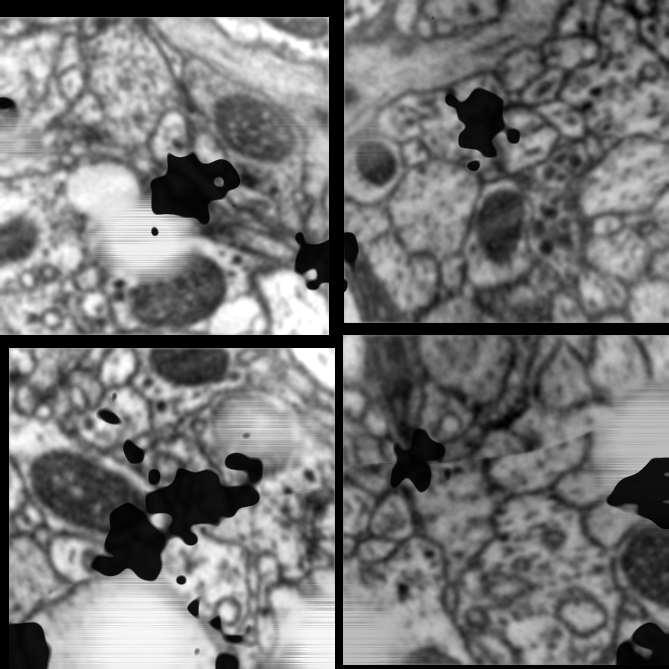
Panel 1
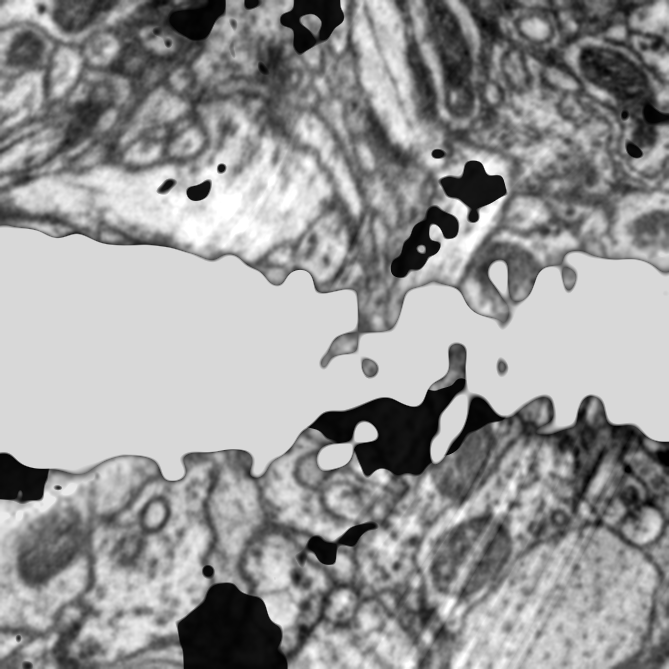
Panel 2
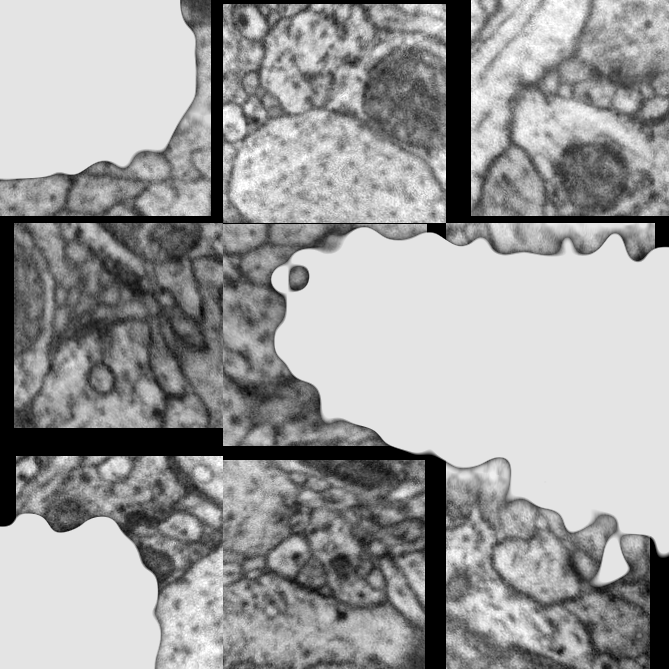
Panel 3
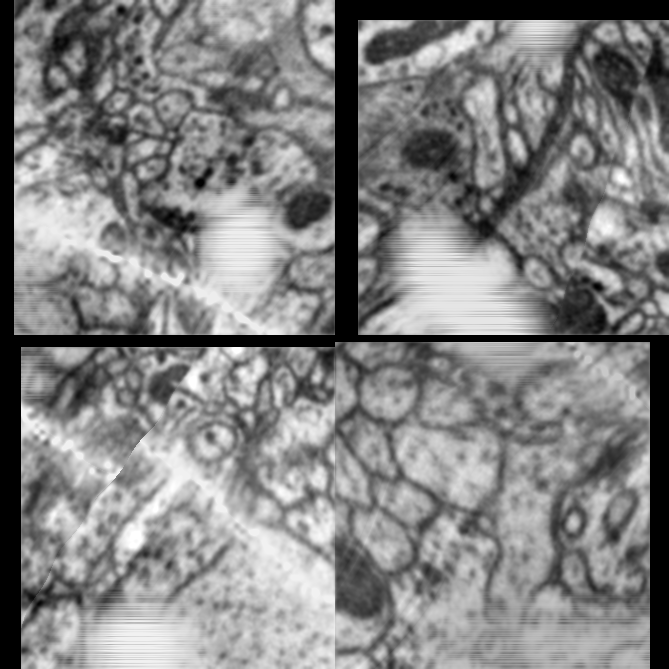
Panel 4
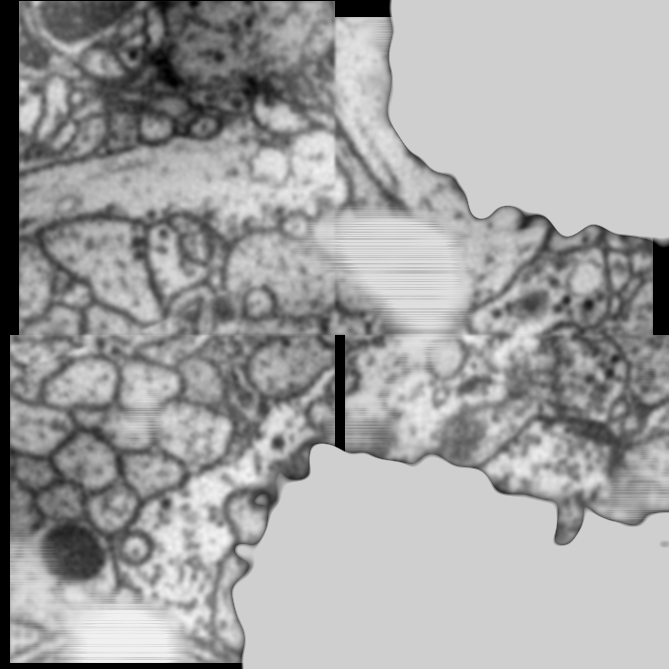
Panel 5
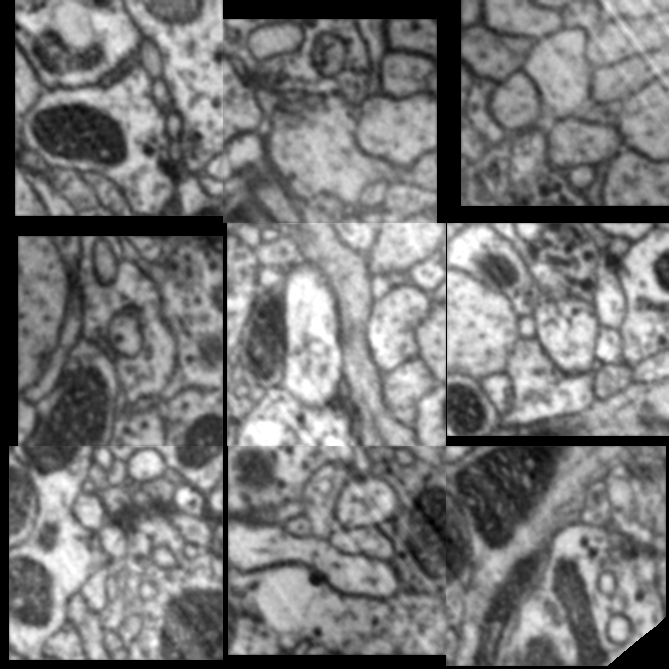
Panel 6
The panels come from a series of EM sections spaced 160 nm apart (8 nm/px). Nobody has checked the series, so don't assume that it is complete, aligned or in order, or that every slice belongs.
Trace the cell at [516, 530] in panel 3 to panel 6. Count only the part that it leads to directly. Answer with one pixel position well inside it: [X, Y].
[401, 387]

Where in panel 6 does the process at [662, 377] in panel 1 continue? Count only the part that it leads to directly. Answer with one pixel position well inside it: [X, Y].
[555, 64]

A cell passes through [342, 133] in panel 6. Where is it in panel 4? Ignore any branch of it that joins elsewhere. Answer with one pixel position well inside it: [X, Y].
[524, 525]

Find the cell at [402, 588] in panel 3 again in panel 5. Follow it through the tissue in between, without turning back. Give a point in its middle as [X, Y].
[57, 88]

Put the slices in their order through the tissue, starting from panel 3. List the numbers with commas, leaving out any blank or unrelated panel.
3, 5, 2, 4, 1, 6

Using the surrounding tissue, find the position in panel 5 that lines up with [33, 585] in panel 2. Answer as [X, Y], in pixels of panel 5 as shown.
[56, 579]

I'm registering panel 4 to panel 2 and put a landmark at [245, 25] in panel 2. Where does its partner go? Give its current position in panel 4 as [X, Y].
[210, 62]

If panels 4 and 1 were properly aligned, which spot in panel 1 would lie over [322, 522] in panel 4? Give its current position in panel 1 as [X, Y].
[66, 564]

